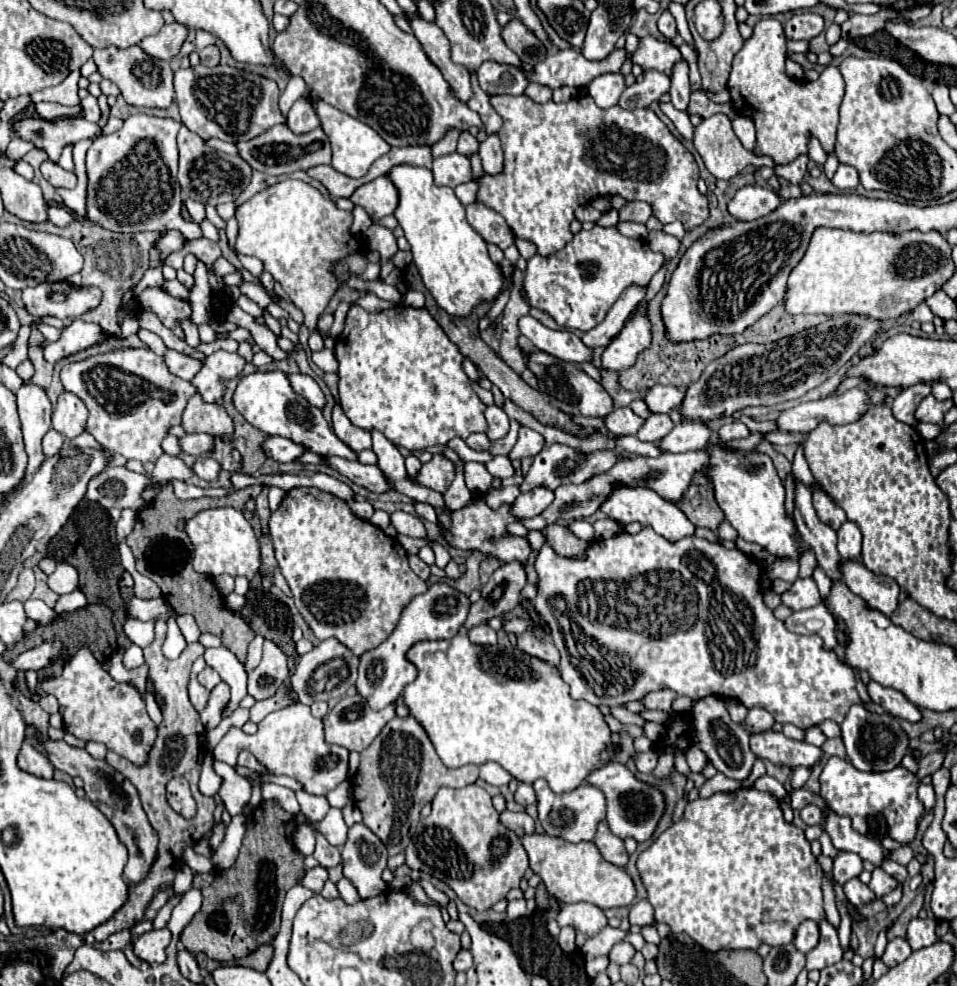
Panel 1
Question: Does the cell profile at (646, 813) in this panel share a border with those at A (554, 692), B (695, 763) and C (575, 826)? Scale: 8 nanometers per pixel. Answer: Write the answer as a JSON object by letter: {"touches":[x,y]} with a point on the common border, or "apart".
{"A":{"touches":[596,768]},"B":"apart","C":{"touches":[603,796]}}

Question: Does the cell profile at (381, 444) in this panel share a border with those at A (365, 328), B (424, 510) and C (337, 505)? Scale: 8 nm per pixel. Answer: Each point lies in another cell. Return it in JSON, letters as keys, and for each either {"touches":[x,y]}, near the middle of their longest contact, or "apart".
{"A":{"touches":[385,436]},"B":{"touches":[426,503]},"C":"apart"}

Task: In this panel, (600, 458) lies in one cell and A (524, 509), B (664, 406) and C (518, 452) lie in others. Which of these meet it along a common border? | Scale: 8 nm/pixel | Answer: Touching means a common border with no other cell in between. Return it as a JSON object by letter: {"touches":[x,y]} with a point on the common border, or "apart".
{"A":{"touches":[538,485]},"B":"apart","C":{"touches":[539,451]}}

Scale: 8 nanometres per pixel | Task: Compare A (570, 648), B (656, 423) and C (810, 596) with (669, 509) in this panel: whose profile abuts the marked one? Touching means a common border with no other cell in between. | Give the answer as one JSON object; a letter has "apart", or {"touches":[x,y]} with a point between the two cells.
{"A":{"touches":[664,536]},"B":"apart","C":"apart"}

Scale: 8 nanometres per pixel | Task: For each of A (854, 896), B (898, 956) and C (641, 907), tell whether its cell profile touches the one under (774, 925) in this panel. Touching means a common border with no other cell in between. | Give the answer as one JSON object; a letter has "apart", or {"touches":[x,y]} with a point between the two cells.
{"A":"apart","B":"apart","C":{"touches":[651,906]}}

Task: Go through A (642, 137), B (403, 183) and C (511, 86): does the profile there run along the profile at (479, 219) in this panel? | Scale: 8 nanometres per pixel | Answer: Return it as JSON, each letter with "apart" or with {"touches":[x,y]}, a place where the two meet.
{"A":{"touches":[499,214]},"B":{"touches":[473,226]},"C":"apart"}

